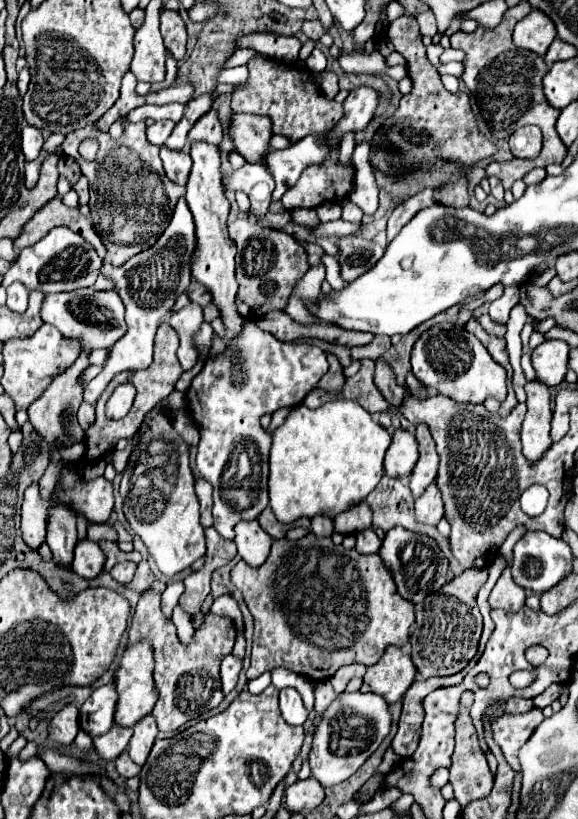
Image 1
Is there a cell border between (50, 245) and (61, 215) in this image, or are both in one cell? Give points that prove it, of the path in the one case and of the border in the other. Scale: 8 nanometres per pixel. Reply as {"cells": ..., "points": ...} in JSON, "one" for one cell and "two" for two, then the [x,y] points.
{"cells":"two","points":[[18,249],[35,245],[54,227],[63,225],[86,239],[94,247],[101,260],[104,261]]}

